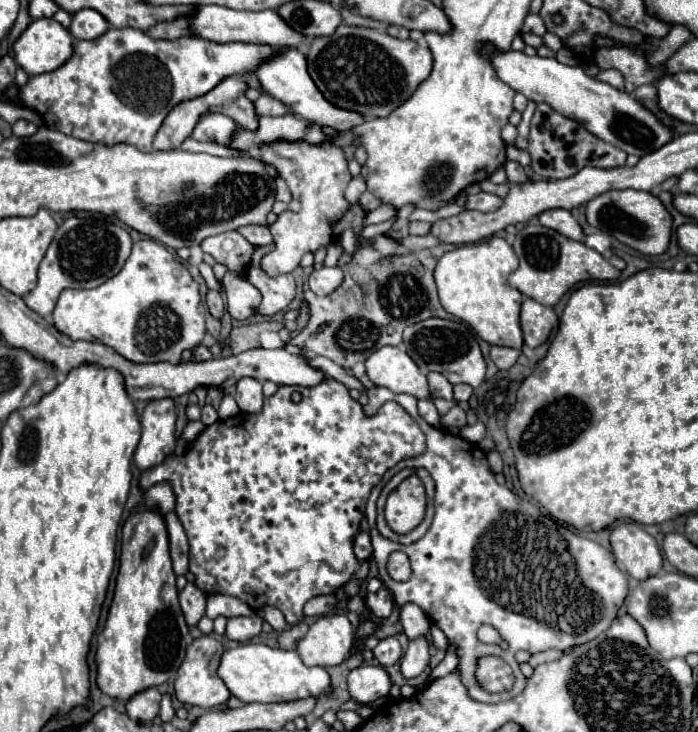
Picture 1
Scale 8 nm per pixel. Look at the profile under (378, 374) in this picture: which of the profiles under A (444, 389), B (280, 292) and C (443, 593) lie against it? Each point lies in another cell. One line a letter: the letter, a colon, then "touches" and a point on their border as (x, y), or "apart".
A: touches (434, 395)
B: apart
C: touches (394, 391)

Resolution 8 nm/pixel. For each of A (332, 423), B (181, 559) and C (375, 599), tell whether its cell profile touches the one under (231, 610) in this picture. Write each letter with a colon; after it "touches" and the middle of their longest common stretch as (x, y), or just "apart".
A: touches (235, 597)
B: apart
C: apart

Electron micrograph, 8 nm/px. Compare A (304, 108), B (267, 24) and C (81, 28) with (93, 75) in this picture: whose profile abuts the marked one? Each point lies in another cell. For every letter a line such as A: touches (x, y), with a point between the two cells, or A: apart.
A: touches (270, 59)
B: touches (216, 42)
C: touches (92, 39)

